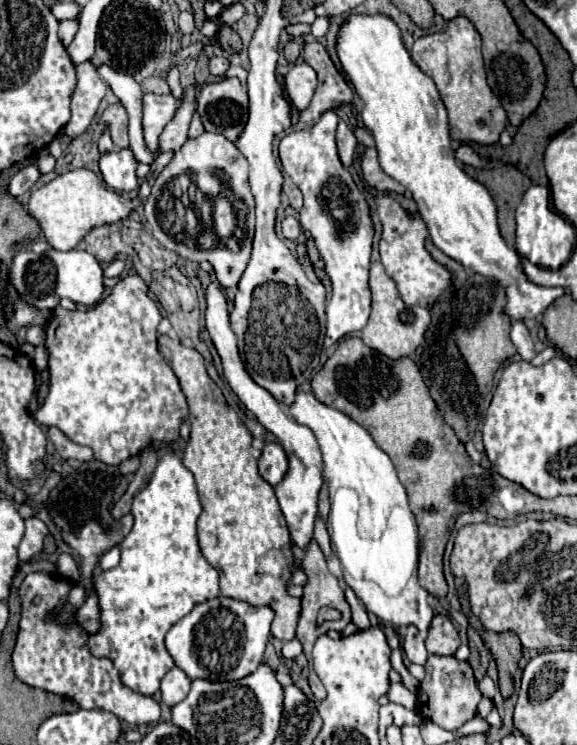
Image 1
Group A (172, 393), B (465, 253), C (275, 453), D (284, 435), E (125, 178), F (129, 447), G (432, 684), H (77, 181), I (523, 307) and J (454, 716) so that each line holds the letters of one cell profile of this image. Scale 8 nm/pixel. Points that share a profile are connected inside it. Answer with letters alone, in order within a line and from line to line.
A F
B I
C
D
E
G J
H

